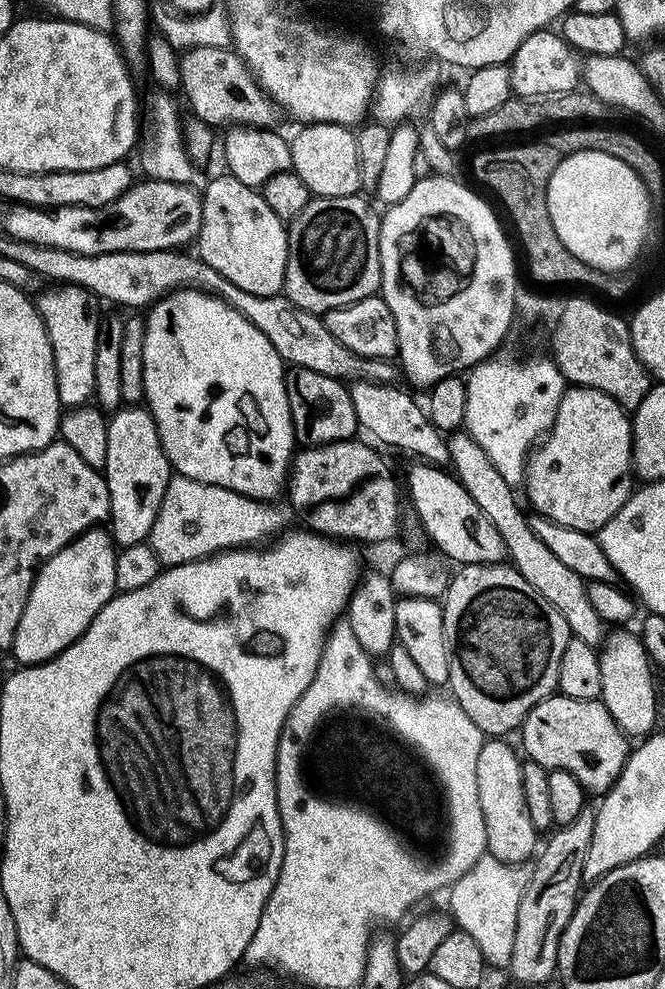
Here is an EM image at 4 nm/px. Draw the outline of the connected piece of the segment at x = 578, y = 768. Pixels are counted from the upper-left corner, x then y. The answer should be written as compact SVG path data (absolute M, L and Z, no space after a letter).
M559 694L547 696L526 714L518 736L524 739L525 749L523 748L523 751L526 753L527 759L538 762L544 768L553 772L574 774L576 781L584 787L585 793L588 794L592 794L592 792L603 794L611 788L616 779L620 777L620 772L624 768L624 763L628 760L630 751L629 737L619 728L618 722L611 717L610 710L607 709L600 698L579 700Z

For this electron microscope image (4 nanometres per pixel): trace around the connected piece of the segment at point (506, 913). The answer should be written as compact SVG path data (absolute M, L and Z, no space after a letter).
M482 855L476 864L451 887L448 912L453 923L478 943L485 963L505 969L512 957L518 905L529 884L531 869L527 865L504 864L490 855Z

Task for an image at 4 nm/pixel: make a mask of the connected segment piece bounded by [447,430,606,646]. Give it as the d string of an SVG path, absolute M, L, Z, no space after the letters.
M464 430L451 433L447 441L451 469L470 494L470 498L474 498L478 506L482 506L486 518L490 518L490 522L498 526L498 532L502 534L504 545L508 548L512 567L520 571L522 578L526 578L526 582L530 582L530 586L534 586L534 590L538 590L538 594L542 594L542 598L546 598L546 602L550 602L550 606L554 606L554 610L558 610L562 618L566 618L566 626L575 639L593 646L599 645L605 639L606 625L598 618L594 606L590 606L586 581L574 574L570 566L562 566L562 562L558 562L546 542L542 542L542 538L534 534L526 512L520 509L520 504L512 493L515 492L513 485L508 484L502 474L498 474L494 462L486 458L486 450L482 450L482 446L478 446L478 442L474 442L474 438Z

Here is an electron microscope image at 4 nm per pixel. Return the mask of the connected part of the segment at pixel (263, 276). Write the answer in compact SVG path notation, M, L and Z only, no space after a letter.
M229 172L205 183L202 190L202 226L196 239L197 255L239 289L258 297L283 291L288 265L288 231L285 221L264 200L261 191L246 186Z

